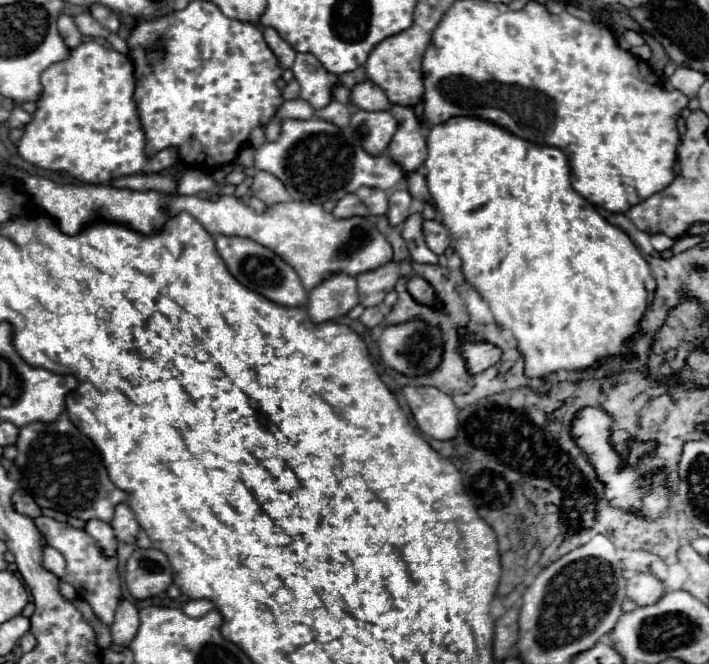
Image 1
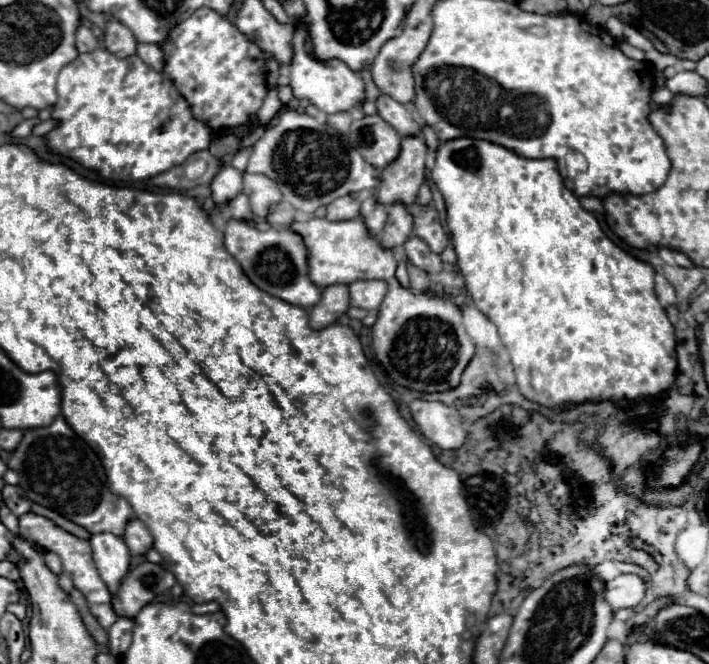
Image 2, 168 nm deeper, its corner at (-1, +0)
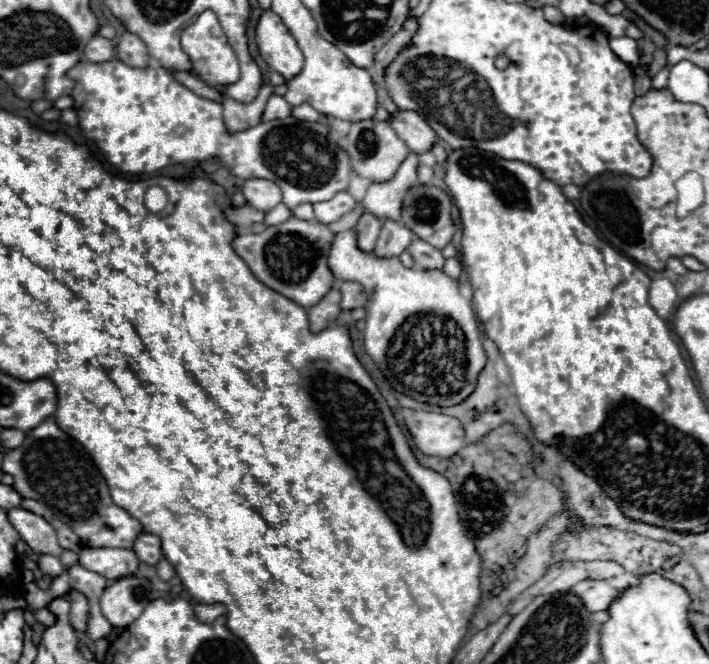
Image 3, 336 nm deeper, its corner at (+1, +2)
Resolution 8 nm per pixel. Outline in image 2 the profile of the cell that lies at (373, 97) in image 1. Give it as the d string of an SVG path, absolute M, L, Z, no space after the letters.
M380 94L378 100L376 100L376 110L388 124L392 124L398 130L400 136L420 134L420 126L412 120L410 110L404 104L396 102L394 98L390 98L386 94Z

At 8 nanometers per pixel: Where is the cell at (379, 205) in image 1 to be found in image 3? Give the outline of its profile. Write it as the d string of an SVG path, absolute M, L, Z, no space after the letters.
M368 212L362 214L362 218L358 220L358 226L356 226L356 244L362 252L372 252L374 250L380 228L382 228L382 222L376 216L372 216Z

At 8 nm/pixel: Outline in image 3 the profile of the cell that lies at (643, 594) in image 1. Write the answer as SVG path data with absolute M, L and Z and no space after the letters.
M582 580L570 588L572 594L580 596L580 602L588 612L608 610L612 600L620 594L620 588L614 588L608 580Z

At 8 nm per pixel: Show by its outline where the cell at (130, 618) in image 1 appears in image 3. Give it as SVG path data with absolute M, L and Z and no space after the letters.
M82 548L80 564L96 574L102 574L108 580L118 580L132 576L138 570L138 556L132 550L124 548Z

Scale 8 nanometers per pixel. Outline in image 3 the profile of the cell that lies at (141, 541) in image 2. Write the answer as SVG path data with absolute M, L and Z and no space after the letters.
M142 532L136 542L134 542L134 552L136 556L150 564L150 566L156 566L162 558L162 544L160 544L160 538L154 536L154 534L148 534L148 532Z

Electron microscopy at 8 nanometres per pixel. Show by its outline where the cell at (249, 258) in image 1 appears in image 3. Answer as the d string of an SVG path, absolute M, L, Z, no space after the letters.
M290 218L284 224L268 226L260 234L238 234L234 250L262 284L284 294L302 308L310 308L312 304L318 304L332 286L336 286L336 278L328 268L332 236L334 232L328 224Z

